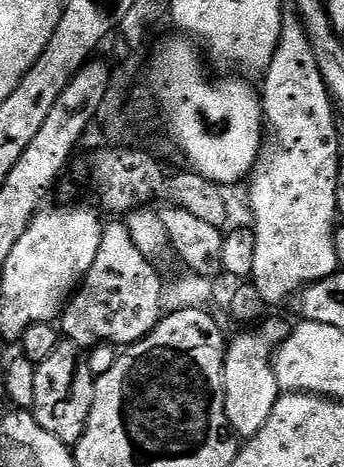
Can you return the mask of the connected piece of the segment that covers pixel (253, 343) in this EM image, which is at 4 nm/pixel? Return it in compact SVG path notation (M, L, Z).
M268 316L254 327L244 328L243 333L233 336L227 342L227 354L223 364L223 393L225 415L234 436L250 439L265 427L265 419L273 415L273 407L279 402L281 390L275 378L273 358L279 344L291 333L291 325L279 317Z

